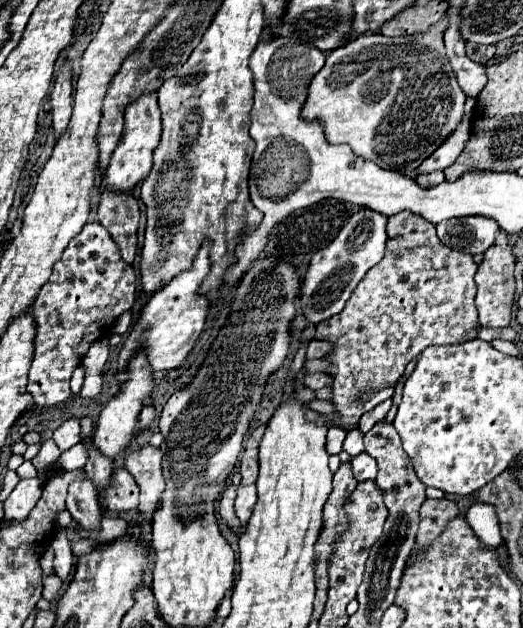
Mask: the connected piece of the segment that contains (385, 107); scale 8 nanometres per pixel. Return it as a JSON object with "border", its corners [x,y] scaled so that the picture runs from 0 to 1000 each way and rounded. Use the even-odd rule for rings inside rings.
{"border":[[[845,27],[830,43],[822,43],[818,49],[811,53],[799,53],[799,56],[776,56],[776,59],[738,59],[738,56],[723,56],[723,53],[711,53],[711,56],[692,56],[692,59],[681,59],[677,65],[639,78],[627,91],[623,91],[623,104],[612,110],[612,116],[604,116],[604,123],[597,126],[593,139],[589,139],[589,158],[581,164],[581,174],[577,174],[577,186],[597,193],[597,189],[608,189],[616,199],[620,199],[620,209],[623,209],[623,218],[631,228],[662,228],[673,234],[677,244],[685,244],[688,250],[704,250],[707,256],[715,256],[719,263],[727,263],[730,269],[746,269],[746,272],[757,272],[757,275],[769,275],[769,279],[784,279],[815,250],[822,250],[864,212],[868,205],[880,199],[883,193],[883,183],[887,183],[887,161],[891,161],[891,151],[883,148],[880,135],[872,132],[872,123],[868,123],[868,113],[857,100],[857,91],[853,91],[853,81],[849,81],[849,65],[845,65],[845,56],[849,56],[849,46],[853,46],[853,27]]]}

